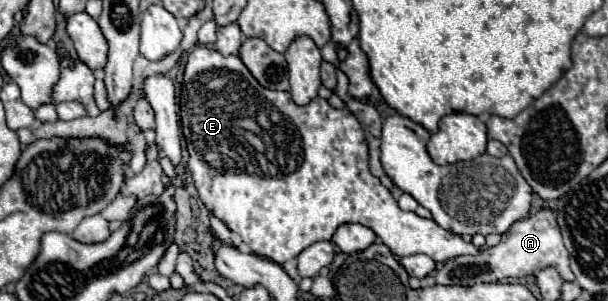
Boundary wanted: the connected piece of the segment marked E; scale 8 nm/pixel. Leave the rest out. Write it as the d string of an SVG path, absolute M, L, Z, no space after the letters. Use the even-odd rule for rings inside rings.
M195 46L187 58L181 90L181 126L189 150L189 170L199 198L221 218L229 230L241 234L253 254L283 264L299 256L319 240L331 240L341 224L357 222L375 230L377 238L397 256L423 252L435 262L445 262L463 254L479 254L459 234L443 230L435 220L403 212L391 192L369 172L367 140L357 118L347 110L335 110L327 100L317 98L307 106L295 106L289 92L263 88L245 68L239 56L221 56L209 46ZM267 116L283 132L267 132Z

